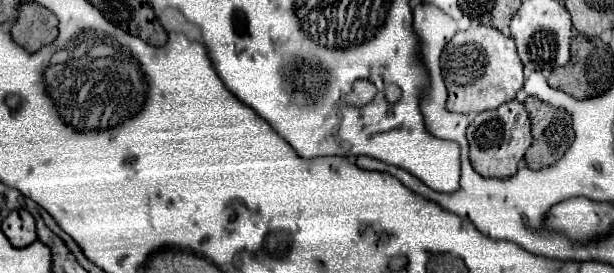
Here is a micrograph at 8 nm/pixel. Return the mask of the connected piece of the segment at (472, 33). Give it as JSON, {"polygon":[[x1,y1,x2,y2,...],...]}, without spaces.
{"polygon":[[475,26,457,32,441,54,441,70,449,90,447,110,459,114,479,114,483,110,495,110,503,102,515,98,523,88,523,64,517,56,517,46,511,36,505,36,493,26]]}

